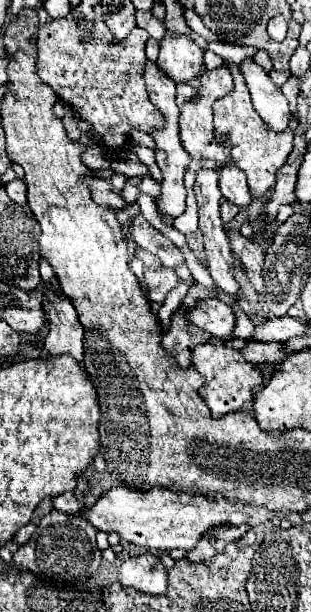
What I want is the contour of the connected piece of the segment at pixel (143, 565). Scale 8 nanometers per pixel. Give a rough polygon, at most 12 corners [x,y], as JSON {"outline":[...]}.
{"outline":[[150,551],[124,561],[118,579],[148,595],[166,591],[166,569]]}

